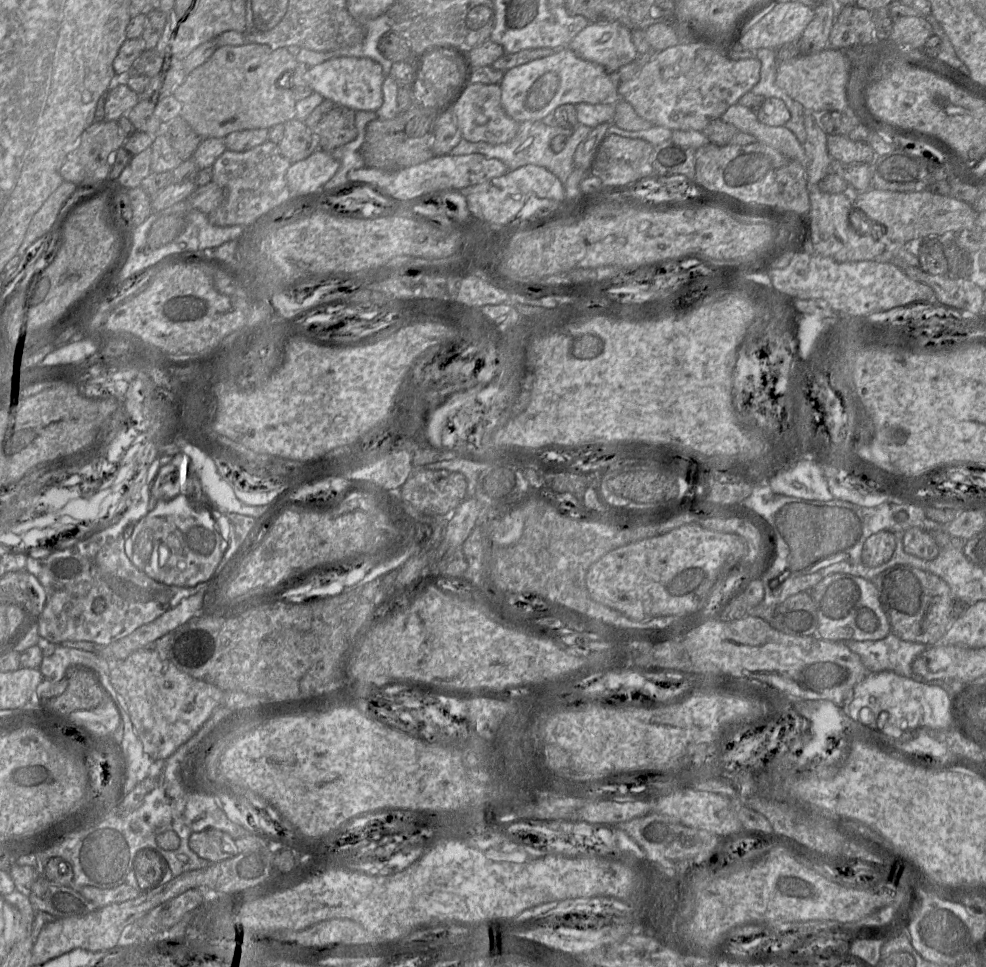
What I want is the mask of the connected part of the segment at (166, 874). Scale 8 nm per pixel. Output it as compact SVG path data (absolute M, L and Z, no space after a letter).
M142 849L136 854L124 883L142 893L172 879L173 873L164 858L152 849Z

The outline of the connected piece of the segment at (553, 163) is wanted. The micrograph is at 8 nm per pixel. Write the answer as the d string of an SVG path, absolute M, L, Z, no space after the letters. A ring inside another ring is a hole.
M541 120L519 123L518 132L509 142L493 145L486 142L469 142L462 138L460 143L449 154L458 156L477 153L487 158L496 158L507 166L508 171L513 171L527 164L541 166L553 173L564 185L574 169L574 153L577 146L589 135L593 128L580 123L575 129L567 129L560 125L551 127L544 124ZM557 135L567 137L566 146L559 153L555 153L551 147L551 140Z

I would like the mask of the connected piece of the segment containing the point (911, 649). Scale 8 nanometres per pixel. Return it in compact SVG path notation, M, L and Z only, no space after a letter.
M892 632L886 636L884 639L877 641L834 641L834 642L844 642L845 645L854 653L856 653L868 673L879 673L881 671L890 671L898 675L910 678L925 684L936 684L942 686L943 682L929 682L925 681L922 677L913 673L912 663L917 656L919 656L923 651L926 650L927 645L919 642L905 641L900 639L898 636Z

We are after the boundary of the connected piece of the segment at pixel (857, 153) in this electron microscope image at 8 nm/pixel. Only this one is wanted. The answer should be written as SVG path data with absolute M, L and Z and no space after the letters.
M828 135L827 150L832 160L850 164L872 164L876 154L868 143L848 139L847 136Z

